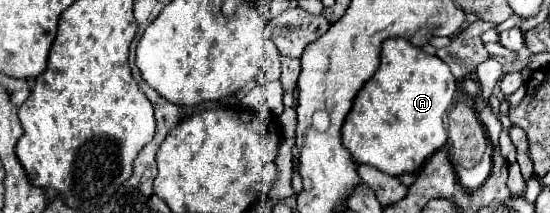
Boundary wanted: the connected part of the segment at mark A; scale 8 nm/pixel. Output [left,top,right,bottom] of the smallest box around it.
[342,38,456,176]

